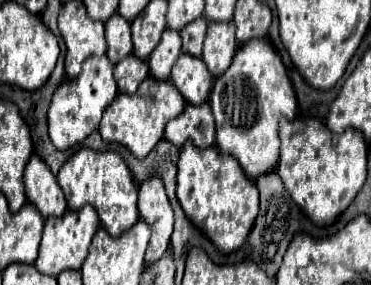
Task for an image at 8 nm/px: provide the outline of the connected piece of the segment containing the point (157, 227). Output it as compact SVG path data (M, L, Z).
M151 177L141 183L139 215L151 227L151 241L145 253L145 261L151 265L161 259L173 233L173 209L169 205L165 185L159 177Z

